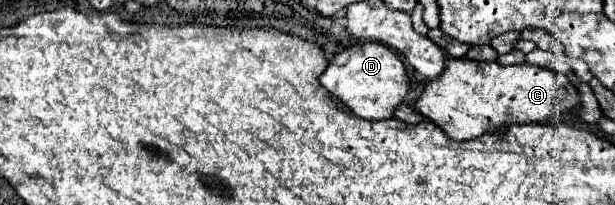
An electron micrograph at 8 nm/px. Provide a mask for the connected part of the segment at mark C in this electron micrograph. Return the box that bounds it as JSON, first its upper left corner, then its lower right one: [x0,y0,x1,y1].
[415,58,579,140]

